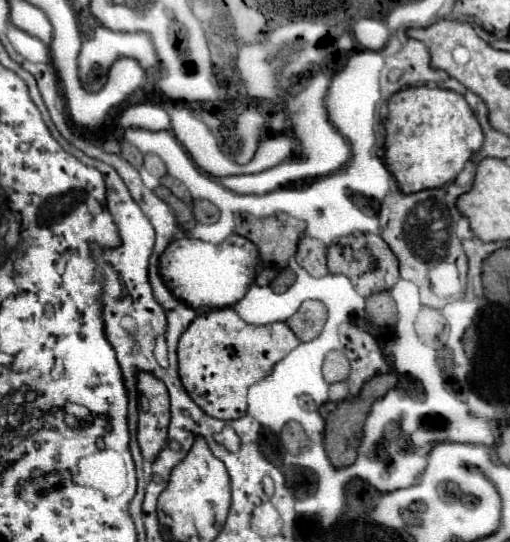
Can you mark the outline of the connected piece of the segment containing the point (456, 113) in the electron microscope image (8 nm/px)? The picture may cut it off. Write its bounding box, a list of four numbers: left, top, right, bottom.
[386,87,482,193]

